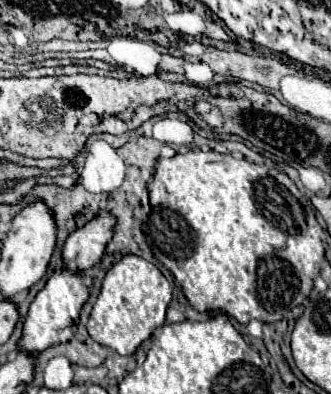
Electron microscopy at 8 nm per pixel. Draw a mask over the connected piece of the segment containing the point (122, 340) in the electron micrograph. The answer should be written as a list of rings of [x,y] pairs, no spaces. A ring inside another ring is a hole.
[[[126,254],[104,276],[102,290],[90,312],[88,334],[102,346],[112,348],[122,356],[132,356],[136,348],[150,338],[154,328],[164,324],[166,308],[172,300],[172,286],[164,274],[148,260]]]

